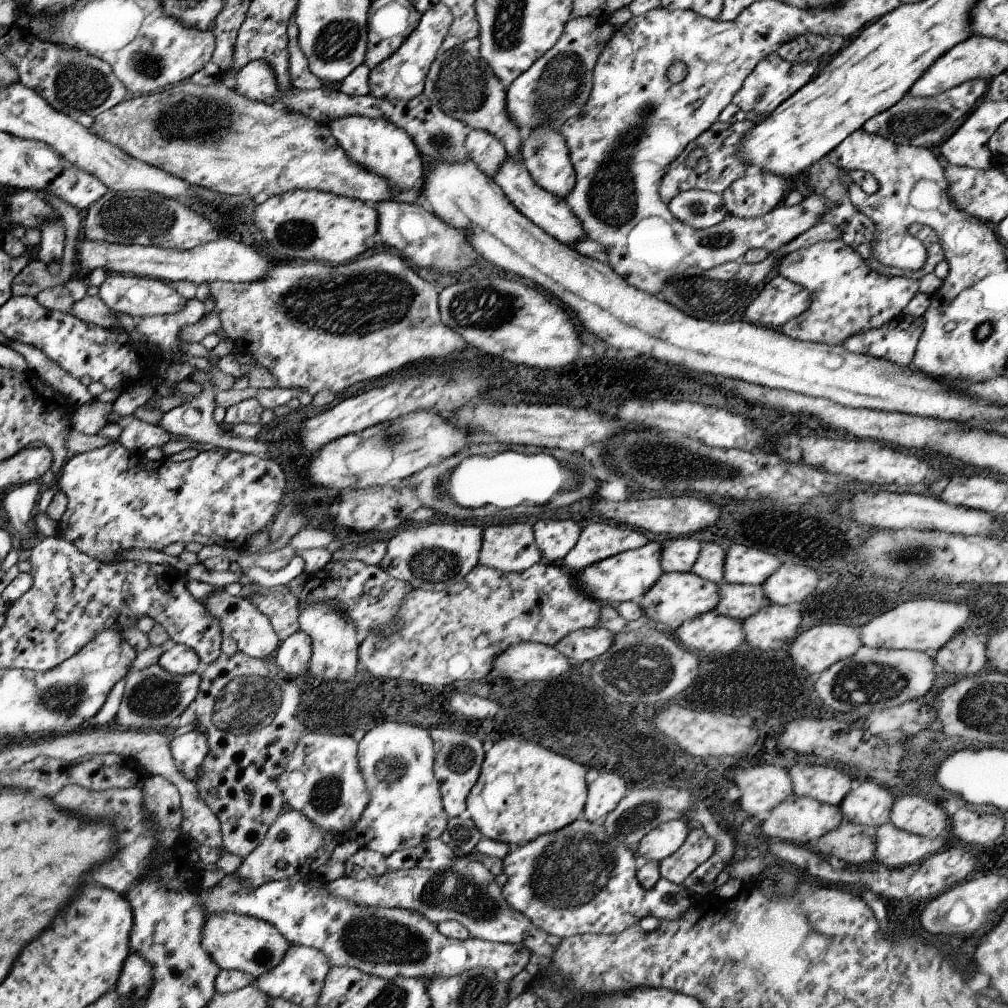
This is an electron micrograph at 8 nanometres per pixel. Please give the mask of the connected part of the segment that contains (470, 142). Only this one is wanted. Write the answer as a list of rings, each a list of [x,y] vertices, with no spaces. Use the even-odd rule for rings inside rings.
[[[471,130],[465,138],[465,148],[467,148],[469,160],[477,164],[477,168],[489,178],[495,178],[497,170],[507,160],[507,152],[503,144],[495,136],[483,130]]]

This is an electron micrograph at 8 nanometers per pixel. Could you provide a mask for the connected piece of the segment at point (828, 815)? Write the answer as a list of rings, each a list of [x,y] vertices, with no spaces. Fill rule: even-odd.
[[[791,794],[789,798],[785,798],[779,806],[775,806],[769,812],[767,820],[761,822],[761,832],[765,836],[769,836],[769,838],[779,838],[779,840],[785,840],[787,844],[795,844],[797,846],[797,844],[809,844],[809,842],[819,840],[823,834],[827,834],[833,828],[837,828],[841,820],[843,818],[839,814],[839,808],[819,804],[813,798],[795,798]]]

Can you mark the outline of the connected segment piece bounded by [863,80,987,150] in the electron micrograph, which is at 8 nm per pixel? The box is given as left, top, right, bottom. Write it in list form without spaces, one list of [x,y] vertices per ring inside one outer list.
[[[969,80],[933,98],[913,98],[905,94],[895,106],[869,118],[863,124],[863,130],[869,134],[879,134],[883,138],[889,138],[891,142],[897,142],[901,146],[915,146],[929,150],[933,146],[939,146],[945,136],[953,134],[963,124],[965,116],[983,100],[985,92],[987,92],[985,80]]]

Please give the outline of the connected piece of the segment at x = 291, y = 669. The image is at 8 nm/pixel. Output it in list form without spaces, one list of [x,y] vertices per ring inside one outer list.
[[[299,630],[291,638],[285,638],[283,642],[279,642],[279,648],[273,652],[271,660],[277,664],[279,670],[285,670],[293,680],[301,682],[305,678],[305,674],[307,674],[307,662],[309,662],[309,658],[311,658],[311,636],[307,632]]]

